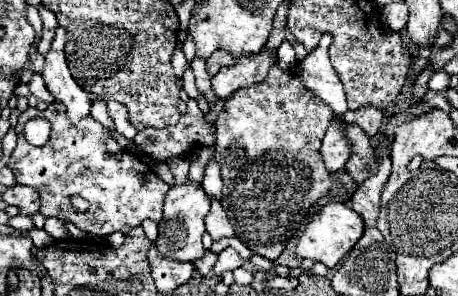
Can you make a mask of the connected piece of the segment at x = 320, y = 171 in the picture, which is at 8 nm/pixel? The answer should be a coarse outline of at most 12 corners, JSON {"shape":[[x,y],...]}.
{"shape":[[276,62],[218,116],[222,206],[276,260],[330,194],[332,108]]}

